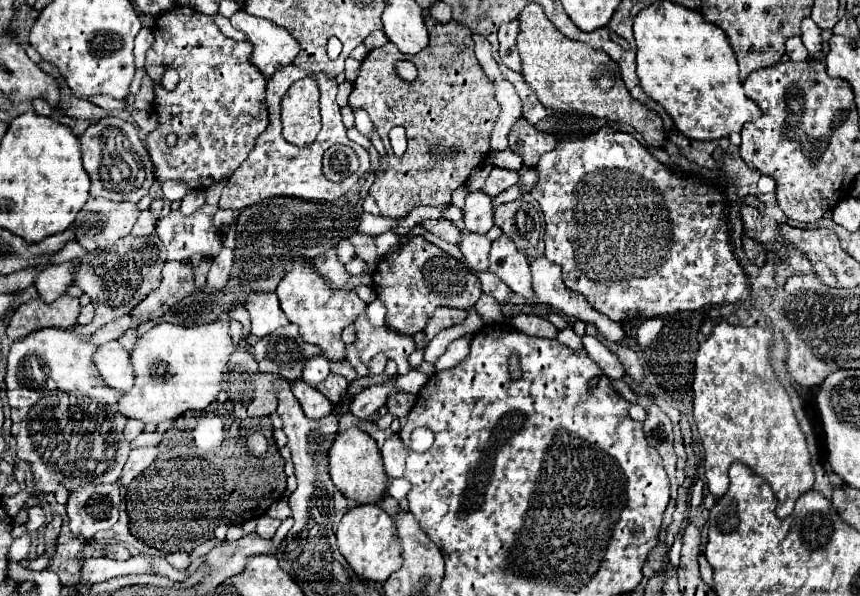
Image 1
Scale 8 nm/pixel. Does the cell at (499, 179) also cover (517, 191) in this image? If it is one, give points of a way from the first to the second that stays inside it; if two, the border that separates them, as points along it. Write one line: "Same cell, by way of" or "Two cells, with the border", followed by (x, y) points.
Two cells, with the border (493, 198), (500, 196), (504, 191), (506, 191), (506, 189), (509, 189), (510, 187), (513, 187), (514, 185), (518, 184)

